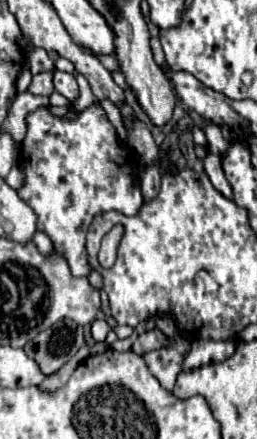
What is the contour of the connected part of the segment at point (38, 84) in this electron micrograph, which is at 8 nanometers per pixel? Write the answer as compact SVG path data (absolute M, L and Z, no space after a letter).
M40 72L32 76L32 82L28 86L28 92L32 94L40 94L40 96L50 96L54 92L54 84L52 84L52 72Z

